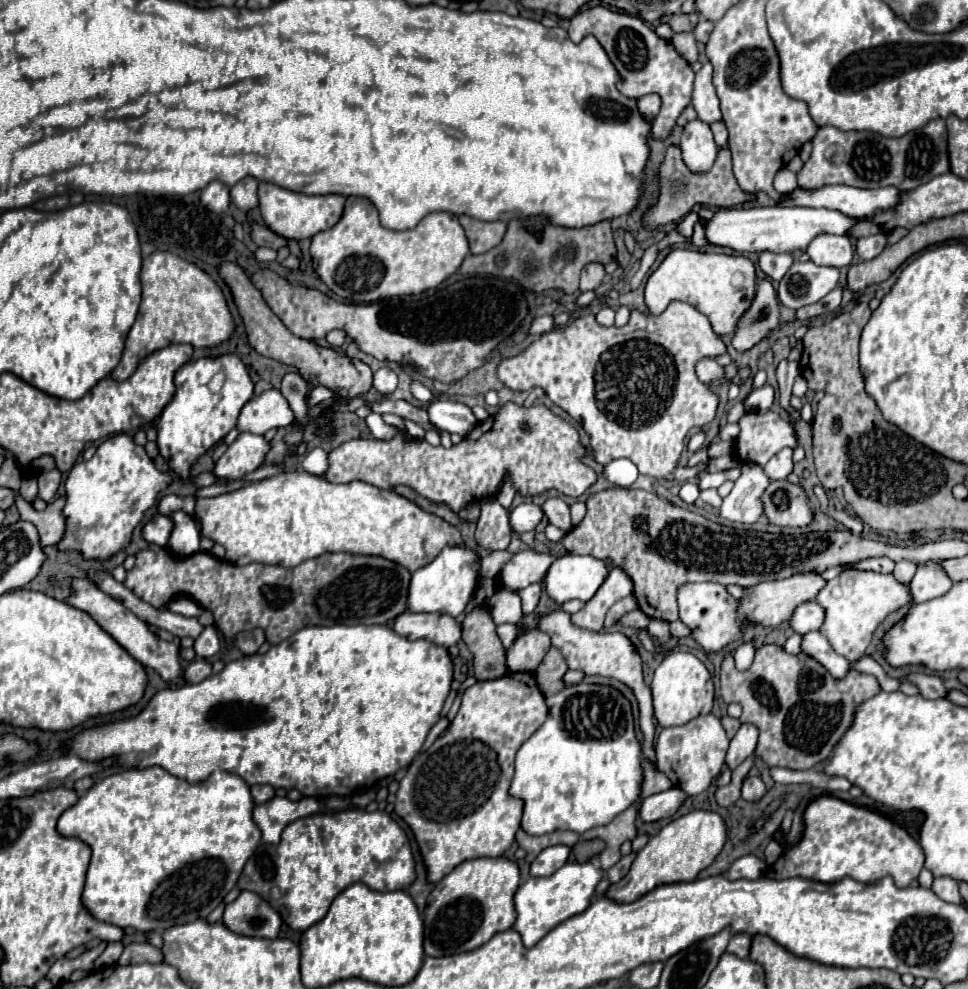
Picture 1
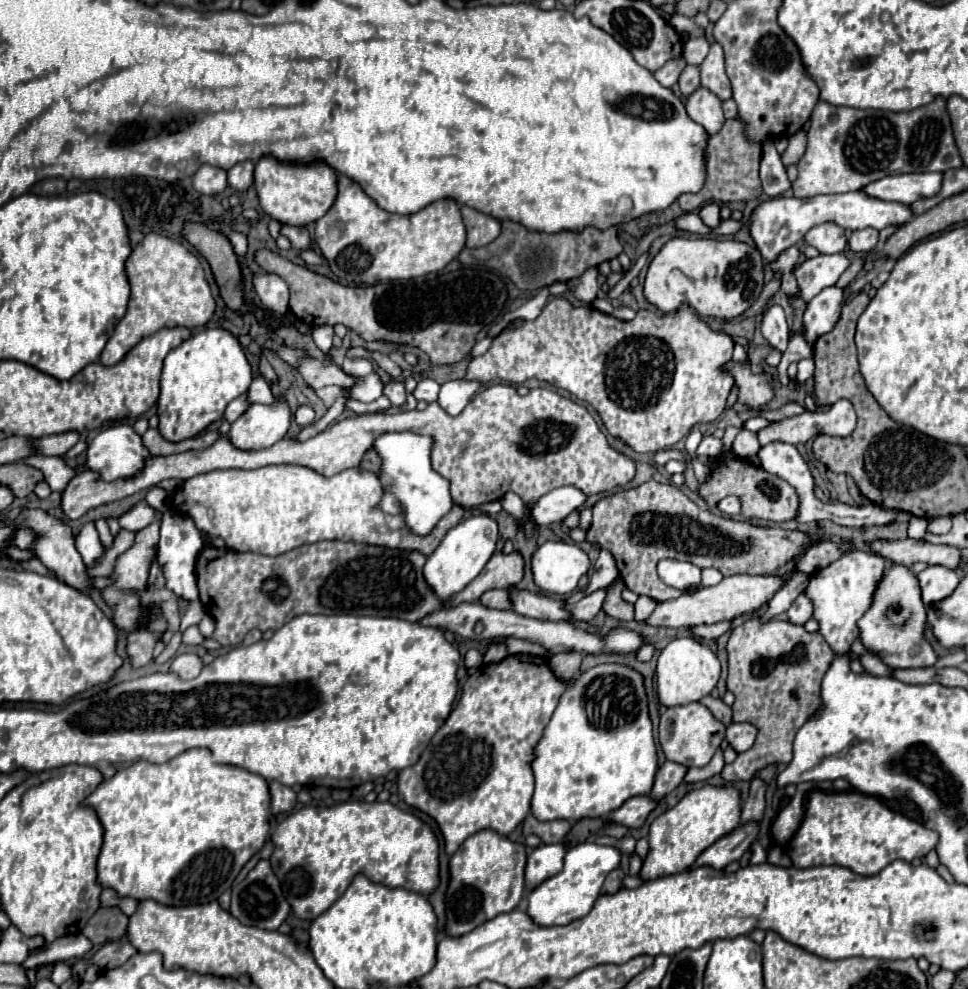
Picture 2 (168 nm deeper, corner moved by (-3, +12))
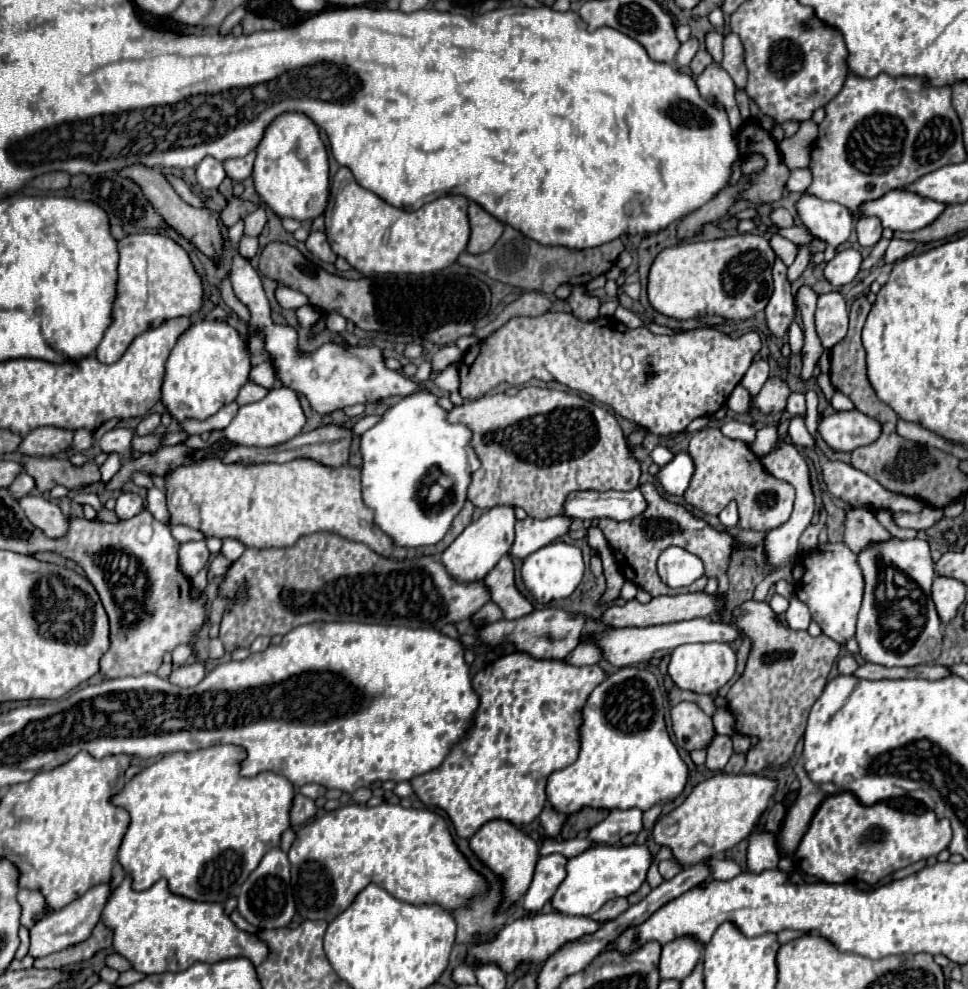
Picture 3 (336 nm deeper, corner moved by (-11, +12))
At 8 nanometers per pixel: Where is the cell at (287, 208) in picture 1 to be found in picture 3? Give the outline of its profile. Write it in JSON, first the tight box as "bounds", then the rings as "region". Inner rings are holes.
{"bounds":[253,113,329,221],"region":[[[283,113],[265,131],[257,147],[253,183],[271,211],[285,219],[309,221],[323,215],[329,201],[329,155],[317,125],[303,113]]]}

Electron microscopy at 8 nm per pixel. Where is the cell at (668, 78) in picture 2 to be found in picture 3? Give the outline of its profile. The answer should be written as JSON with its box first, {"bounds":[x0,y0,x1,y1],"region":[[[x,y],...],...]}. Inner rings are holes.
{"bounds":[675,37,699,69],"region":[[[691,37],[687,43],[683,43],[681,49],[677,51],[677,57],[675,57],[675,65],[677,65],[677,69],[687,67],[687,65],[691,63],[691,59],[695,57],[697,49],[699,49],[699,41],[693,39],[693,37]]]}

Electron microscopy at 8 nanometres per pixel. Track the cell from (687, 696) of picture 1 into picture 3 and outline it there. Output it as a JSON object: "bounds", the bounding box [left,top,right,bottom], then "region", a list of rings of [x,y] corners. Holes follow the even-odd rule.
{"bounds":[669,643,735,693],"region":[[[687,643],[671,653],[669,677],[679,689],[693,693],[715,693],[735,673],[735,651],[727,643]]]}

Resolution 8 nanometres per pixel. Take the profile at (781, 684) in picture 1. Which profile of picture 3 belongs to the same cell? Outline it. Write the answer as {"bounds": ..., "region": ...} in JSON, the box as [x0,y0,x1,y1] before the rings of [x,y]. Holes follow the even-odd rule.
{"bounds":[727,599,839,773],"region":[[[753,599],[745,601],[735,611],[735,615],[739,617],[737,625],[741,627],[741,631],[751,641],[751,651],[749,651],[749,657],[747,657],[745,671],[737,679],[737,683],[729,689],[727,699],[729,699],[729,707],[735,715],[737,733],[751,735],[751,737],[759,739],[759,743],[755,747],[751,747],[749,753],[747,753],[743,773],[759,773],[767,765],[781,767],[793,757],[795,745],[803,737],[803,723],[807,721],[807,713],[809,713],[811,705],[817,701],[817,697],[823,693],[823,689],[827,685],[829,671],[833,669],[833,665],[839,657],[839,643],[835,643],[827,635],[811,637],[807,631],[793,631],[791,627],[781,625],[777,615],[771,611],[769,603],[765,603],[765,601],[761,601],[761,603],[753,601]]]}

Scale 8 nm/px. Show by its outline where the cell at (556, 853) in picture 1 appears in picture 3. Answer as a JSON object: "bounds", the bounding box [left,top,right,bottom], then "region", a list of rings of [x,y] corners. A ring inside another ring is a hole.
{"bounds":[523,853,567,911],"region":[[[551,853],[539,859],[531,887],[523,897],[523,907],[527,911],[539,911],[553,897],[555,889],[561,885],[565,877],[565,865],[567,859],[559,853]]]}

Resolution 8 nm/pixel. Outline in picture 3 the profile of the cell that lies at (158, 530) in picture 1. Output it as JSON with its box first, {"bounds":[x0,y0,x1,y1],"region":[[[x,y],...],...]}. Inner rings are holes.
{"bounds":[115,493,143,521],"region":[[[123,493],[119,499],[117,499],[117,507],[115,507],[115,513],[117,517],[123,521],[123,519],[131,519],[135,515],[139,515],[143,511],[143,499],[137,495],[137,493]]]}

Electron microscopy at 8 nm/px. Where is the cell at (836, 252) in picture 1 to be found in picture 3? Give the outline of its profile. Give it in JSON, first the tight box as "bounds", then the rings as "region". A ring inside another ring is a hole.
{"bounds":[797,193,851,261],"region":[[[807,193],[797,201],[797,211],[811,235],[827,245],[824,261],[830,261],[837,253],[837,247],[843,245],[851,235],[851,213],[839,203],[821,201]]]}

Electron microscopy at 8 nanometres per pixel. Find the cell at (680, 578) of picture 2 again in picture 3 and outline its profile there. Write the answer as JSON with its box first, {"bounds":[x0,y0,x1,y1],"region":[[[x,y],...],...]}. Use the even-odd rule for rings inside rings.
{"bounds":[657,547,705,587],"region":[[[681,547],[665,549],[657,561],[657,571],[669,587],[687,587],[705,573],[701,559]]]}

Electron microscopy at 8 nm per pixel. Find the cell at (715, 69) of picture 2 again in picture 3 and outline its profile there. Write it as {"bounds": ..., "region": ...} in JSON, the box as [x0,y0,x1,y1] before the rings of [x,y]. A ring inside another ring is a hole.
{"bounds":[719,33,747,89],"region":[[[729,33],[723,41],[723,59],[721,59],[719,67],[731,75],[737,89],[745,87],[747,69],[743,63],[743,47],[741,47],[741,41],[735,33]]]}

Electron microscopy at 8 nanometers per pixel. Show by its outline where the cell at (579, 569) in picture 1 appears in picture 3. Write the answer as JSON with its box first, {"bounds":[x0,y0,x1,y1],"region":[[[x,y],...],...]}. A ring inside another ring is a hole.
{"bounds":[523,541,585,603],"region":[[[553,541],[545,547],[541,547],[539,551],[531,553],[529,557],[525,557],[523,561],[523,581],[525,587],[535,595],[537,601],[541,603],[549,603],[549,601],[557,601],[557,599],[565,599],[569,597],[581,583],[585,573],[585,563],[583,563],[583,555],[581,549],[563,541]]]}

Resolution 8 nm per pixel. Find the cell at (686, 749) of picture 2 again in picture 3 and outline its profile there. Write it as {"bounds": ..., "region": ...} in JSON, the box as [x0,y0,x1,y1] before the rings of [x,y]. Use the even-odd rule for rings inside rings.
{"bounds":[671,701,717,753],"region":[[[683,701],[675,705],[671,709],[671,723],[677,745],[689,753],[695,749],[707,749],[717,735],[713,719],[705,715],[695,703]]]}

